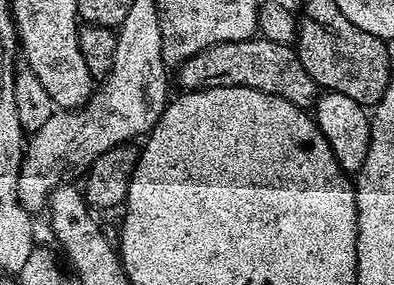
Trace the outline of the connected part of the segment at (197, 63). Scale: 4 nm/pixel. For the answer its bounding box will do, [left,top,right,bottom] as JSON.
[175,38,319,110]

